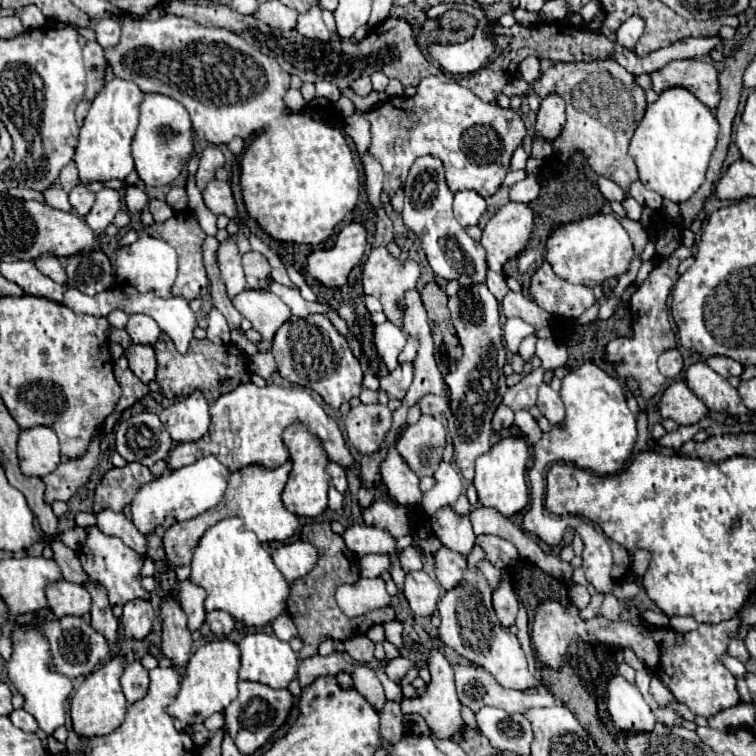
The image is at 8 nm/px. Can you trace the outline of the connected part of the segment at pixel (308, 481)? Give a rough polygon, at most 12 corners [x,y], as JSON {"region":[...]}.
{"region":[[301,423],[283,431],[293,469],[281,503],[299,517],[327,509],[327,453]]}

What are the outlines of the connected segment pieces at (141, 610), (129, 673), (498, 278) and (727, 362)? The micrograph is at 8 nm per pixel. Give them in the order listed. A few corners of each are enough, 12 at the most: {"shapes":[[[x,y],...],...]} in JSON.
{"shapes":[[[149,601],[125,603],[119,619],[125,637],[151,633],[155,613]],[[141,661],[125,665],[121,687],[129,705],[145,697],[149,675]],[[487,271],[487,287],[501,301],[507,285],[501,273]],[[709,357],[707,363],[723,377],[739,377],[741,363],[729,357]]]}

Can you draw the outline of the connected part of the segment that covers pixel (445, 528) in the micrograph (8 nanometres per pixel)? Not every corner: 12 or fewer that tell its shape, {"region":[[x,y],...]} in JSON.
{"region":[[451,505],[433,515],[433,533],[449,549],[467,555],[475,545],[469,515]]}

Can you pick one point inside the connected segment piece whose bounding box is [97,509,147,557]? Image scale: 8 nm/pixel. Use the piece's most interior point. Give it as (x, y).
(116, 524)

